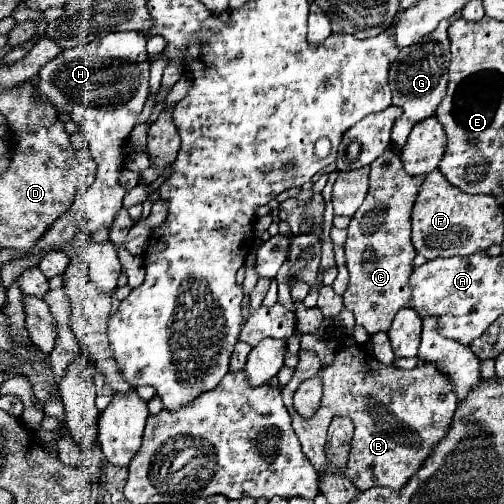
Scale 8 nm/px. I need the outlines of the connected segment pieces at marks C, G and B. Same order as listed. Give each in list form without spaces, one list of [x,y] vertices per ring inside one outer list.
[[[390,144],[384,150],[384,156],[378,156],[372,162],[368,196],[362,202],[362,206],[356,210],[356,214],[352,216],[352,222],[348,226],[348,238],[346,238],[344,250],[346,250],[346,266],[348,266],[348,272],[350,272],[350,282],[348,282],[348,288],[346,288],[342,298],[344,298],[346,310],[354,312],[356,324],[364,326],[368,330],[368,334],[388,332],[394,314],[400,308],[410,306],[408,276],[414,268],[412,260],[416,256],[416,250],[410,242],[410,210],[414,206],[414,200],[418,196],[418,188],[422,186],[422,182],[424,182],[424,176],[410,176],[410,174],[404,172],[400,154],[398,154],[396,146]]]
[[[442,20],[434,32],[424,36],[424,40],[418,40],[416,44],[402,48],[396,58],[396,64],[392,64],[390,68],[392,104],[404,110],[404,114],[392,126],[392,142],[396,142],[398,148],[404,146],[414,124],[432,116],[438,104],[442,102],[442,98],[446,96],[448,64],[450,64],[450,42],[448,42],[446,30],[448,30],[448,20]]]
[[[340,344],[334,362],[322,370],[324,394],[318,412],[312,418],[302,418],[292,406],[292,394],[302,380],[314,376],[320,368],[322,362],[316,352],[300,350],[292,380],[280,388],[284,404],[292,416],[292,428],[300,438],[302,452],[314,468],[324,466],[326,430],[334,416],[348,416],[354,424],[354,436],[346,476],[360,492],[374,486],[400,490],[448,430],[450,418],[456,410],[456,392],[452,390],[452,382],[444,372],[438,372],[432,362],[420,362],[412,370],[400,370],[378,362],[374,356],[366,354],[366,348],[360,348],[360,344]]]

